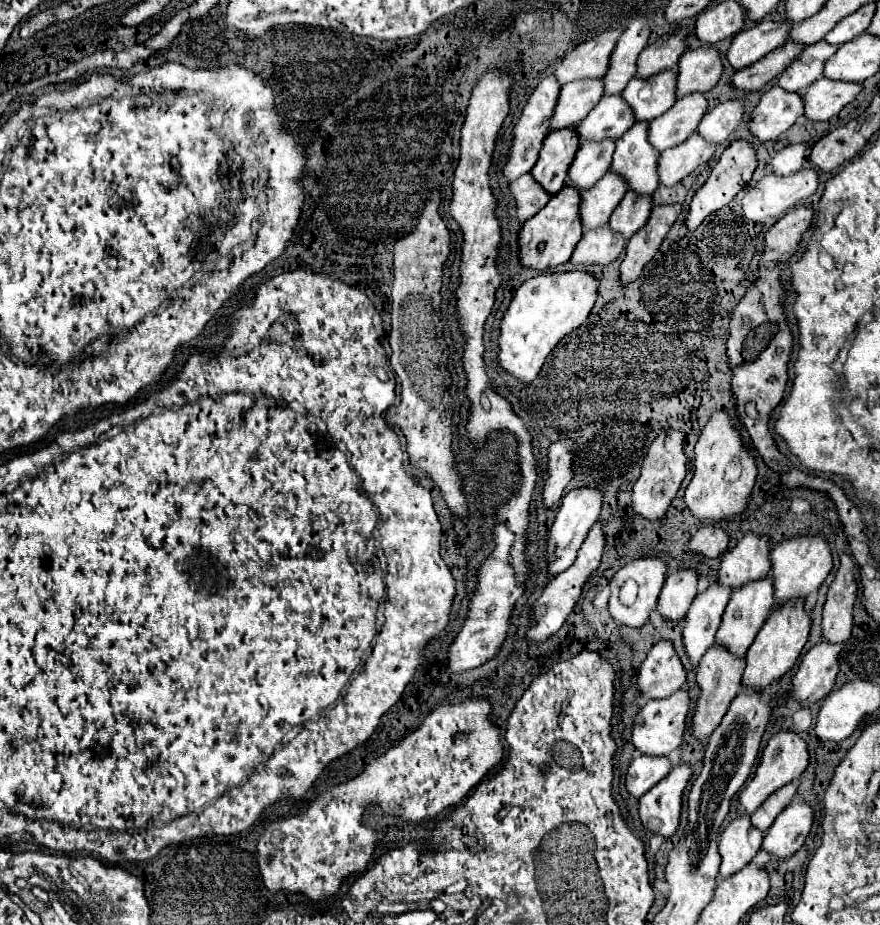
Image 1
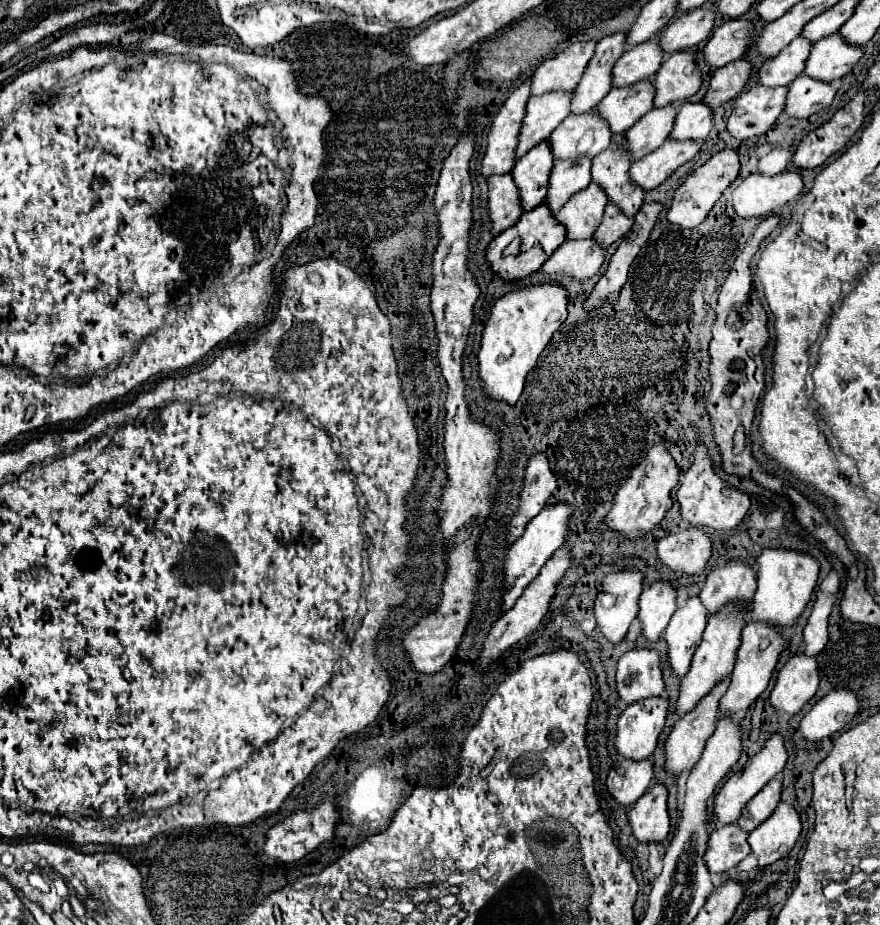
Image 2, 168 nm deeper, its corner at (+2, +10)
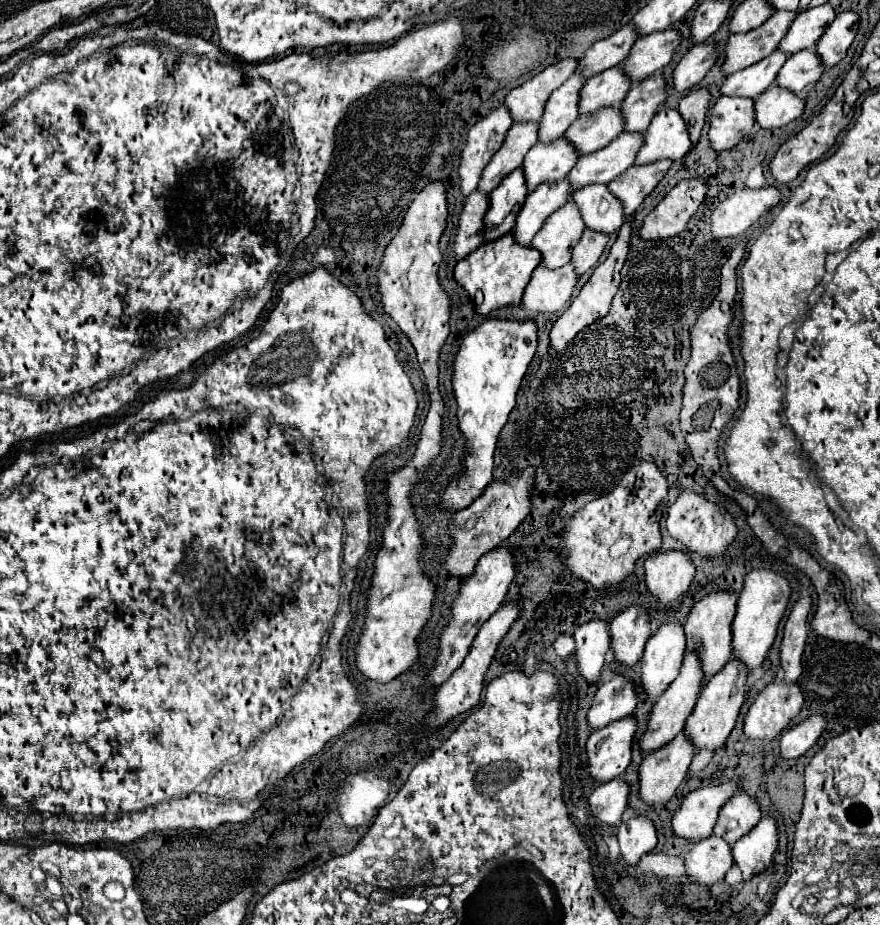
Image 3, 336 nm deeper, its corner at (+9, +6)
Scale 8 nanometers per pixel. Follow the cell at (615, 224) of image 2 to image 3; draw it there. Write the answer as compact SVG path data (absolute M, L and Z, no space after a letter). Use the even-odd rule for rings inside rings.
M594 231L582 233L580 241L572 247L572 261L570 261L578 277L582 277L590 267L598 263L606 243L608 243L608 235L604 233L594 233Z

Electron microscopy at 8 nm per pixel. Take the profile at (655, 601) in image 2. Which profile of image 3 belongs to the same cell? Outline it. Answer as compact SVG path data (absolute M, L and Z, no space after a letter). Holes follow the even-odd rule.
M628 607L610 621L610 647L614 651L614 661L632 667L640 661L644 645L650 637L648 613L642 607Z

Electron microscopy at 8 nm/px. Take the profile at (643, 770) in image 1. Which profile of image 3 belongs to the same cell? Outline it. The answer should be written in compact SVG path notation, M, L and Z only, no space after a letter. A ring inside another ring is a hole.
M618 777L598 785L588 797L592 815L604 825L618 825L628 805L628 783Z

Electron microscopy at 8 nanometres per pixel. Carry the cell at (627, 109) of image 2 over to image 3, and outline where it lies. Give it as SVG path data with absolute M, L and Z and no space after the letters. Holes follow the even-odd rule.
M600 109L592 115L578 117L568 127L564 137L574 145L576 153L582 157L604 149L622 131L624 131L624 119L620 115L620 109Z

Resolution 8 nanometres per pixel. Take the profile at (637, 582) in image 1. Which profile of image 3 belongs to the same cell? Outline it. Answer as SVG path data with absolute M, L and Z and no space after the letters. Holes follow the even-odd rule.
M592 619L574 631L576 669L590 685L594 685L600 677L604 655L608 651L608 635L608 621L600 619Z

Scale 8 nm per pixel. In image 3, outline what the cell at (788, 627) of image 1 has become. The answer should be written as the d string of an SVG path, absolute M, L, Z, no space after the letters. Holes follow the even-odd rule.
M730 659L728 665L724 665L724 669L720 673L716 673L700 691L698 703L694 707L694 711L690 713L686 727L684 727L684 735L686 739L694 745L696 751L708 749L708 751L716 751L718 747L724 745L726 737L730 735L730 731L736 725L736 717L740 713L740 707L746 699L744 693L744 685L746 685L746 677L748 671L744 669L744 665L738 665L738 661Z

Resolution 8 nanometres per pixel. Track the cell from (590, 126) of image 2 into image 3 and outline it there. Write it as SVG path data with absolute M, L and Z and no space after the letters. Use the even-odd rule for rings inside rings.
M556 139L552 143L536 143L524 157L522 169L528 185L528 193L546 181L562 181L570 169L576 165L578 153L564 139Z

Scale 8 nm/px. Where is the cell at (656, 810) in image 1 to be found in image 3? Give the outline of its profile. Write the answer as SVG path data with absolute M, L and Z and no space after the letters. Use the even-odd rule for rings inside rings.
M630 817L622 821L618 829L620 853L626 865L638 865L644 853L650 853L656 847L656 829L646 817Z

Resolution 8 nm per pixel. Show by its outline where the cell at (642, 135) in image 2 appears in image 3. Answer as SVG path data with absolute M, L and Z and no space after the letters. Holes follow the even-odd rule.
M620 133L606 149L580 157L574 169L566 175L572 191L594 183L608 185L616 175L632 167L640 143L642 133Z

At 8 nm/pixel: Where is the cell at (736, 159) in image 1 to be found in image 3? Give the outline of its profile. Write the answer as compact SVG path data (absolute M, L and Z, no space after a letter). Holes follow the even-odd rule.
M700 179L680 181L642 221L638 237L644 241L668 239L684 231L688 219L704 201L706 185Z

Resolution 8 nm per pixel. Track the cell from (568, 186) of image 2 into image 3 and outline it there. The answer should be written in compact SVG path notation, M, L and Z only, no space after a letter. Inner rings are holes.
M548 181L540 185L540 189L526 195L526 201L516 217L516 225L510 235L518 241L518 245L528 245L538 229L544 225L546 217L560 209L572 195L570 183L562 181Z

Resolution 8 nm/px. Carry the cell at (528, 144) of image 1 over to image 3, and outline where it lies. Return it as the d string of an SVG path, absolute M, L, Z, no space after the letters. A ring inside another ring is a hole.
M500 105L496 111L482 117L466 137L466 147L460 153L460 191L464 197L468 197L482 175L482 169L488 165L488 159L500 149L504 143L504 137L512 125L512 119L508 115L506 105Z

